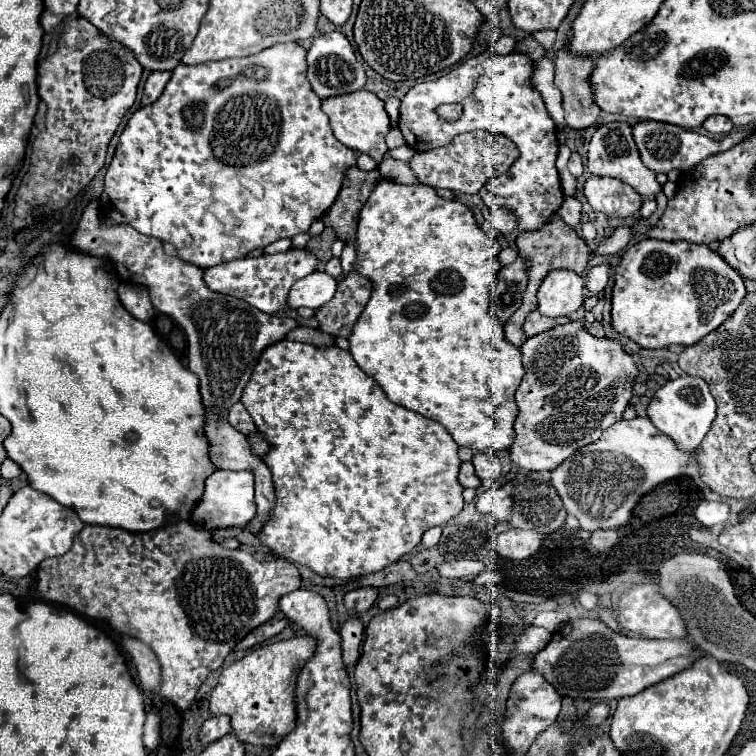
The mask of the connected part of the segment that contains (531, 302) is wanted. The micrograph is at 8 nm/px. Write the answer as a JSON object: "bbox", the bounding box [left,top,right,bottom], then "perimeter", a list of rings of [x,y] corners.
{"bbox":[504,215,590,347],"perimeter":[[[552,215],[548,223],[544,223],[540,229],[536,231],[522,231],[516,239],[516,245],[518,245],[518,253],[520,257],[526,257],[530,269],[528,269],[528,289],[524,293],[524,301],[522,301],[522,307],[508,319],[508,323],[504,325],[504,333],[508,337],[510,343],[514,343],[516,347],[520,347],[526,337],[524,337],[524,331],[522,331],[522,325],[524,325],[524,319],[526,315],[536,309],[536,289],[540,287],[542,279],[546,277],[548,271],[552,269],[572,269],[576,271],[578,275],[584,275],[586,269],[588,269],[588,261],[590,261],[590,249],[588,245],[584,243],[584,239],[574,231],[574,229],[568,229],[568,225],[564,225],[564,221],[560,219],[560,215]]]}

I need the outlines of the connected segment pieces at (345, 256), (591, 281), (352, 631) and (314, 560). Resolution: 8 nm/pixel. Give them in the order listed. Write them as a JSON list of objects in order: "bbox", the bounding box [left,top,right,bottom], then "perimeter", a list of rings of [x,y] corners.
[{"bbox":[340,245,354,279],"perimeter":[[[350,245],[344,247],[340,261],[342,261],[342,275],[340,275],[340,279],[342,279],[344,275],[348,275],[352,271],[352,265],[354,265],[354,251],[350,251]]]},{"bbox":[586,263,610,295],"perimeter":[[[600,263],[600,265],[592,267],[588,271],[588,275],[586,275],[586,287],[588,287],[588,291],[592,291],[592,293],[598,295],[606,287],[608,277],[610,277],[610,263]]]},{"bbox":[340,619,362,669],"perimeter":[[[348,619],[342,627],[340,627],[340,637],[342,637],[342,661],[346,665],[346,669],[354,667],[360,653],[360,643],[362,643],[362,621],[360,619]]]},{"bbox":[242,341,462,579],"perimeter":[[[278,341],[276,345],[270,345],[264,349],[256,369],[252,371],[252,377],[248,385],[244,387],[242,393],[242,403],[250,417],[254,419],[254,425],[258,433],[266,439],[270,445],[268,453],[262,457],[262,461],[268,465],[272,471],[272,481],[274,481],[274,495],[276,495],[276,505],[272,509],[272,515],[264,523],[264,527],[254,535],[258,543],[270,547],[276,555],[282,559],[288,559],[292,563],[298,563],[302,567],[308,567],[320,577],[334,577],[334,579],[350,579],[350,577],[362,577],[368,573],[382,571],[384,567],[392,565],[406,553],[410,553],[422,539],[422,533],[430,527],[440,527],[454,519],[462,507],[462,485],[458,483],[458,471],[460,471],[460,457],[458,457],[458,445],[454,443],[452,435],[436,421],[426,419],[414,411],[408,411],[406,407],[400,407],[382,393],[382,387],[376,385],[352,359],[350,351],[344,351],[340,347],[316,347],[310,343],[298,343],[298,341]]]}]

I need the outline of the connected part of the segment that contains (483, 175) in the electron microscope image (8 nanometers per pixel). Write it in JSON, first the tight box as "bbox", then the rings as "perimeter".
{"bbox":[410,129,518,195],"perimeter":[[[478,129],[478,131],[468,131],[464,135],[458,135],[446,147],[416,153],[410,159],[410,167],[416,173],[416,177],[430,187],[436,187],[436,189],[444,187],[450,191],[472,195],[472,193],[480,193],[484,183],[490,181],[492,177],[506,173],[518,156],[516,145],[508,137]]]}

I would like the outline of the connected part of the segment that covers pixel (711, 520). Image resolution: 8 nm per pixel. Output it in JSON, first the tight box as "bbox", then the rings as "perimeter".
{"bbox":[694,501,730,527],"perimeter":[[[702,501],[702,503],[696,507],[694,515],[696,515],[696,519],[698,519],[704,527],[712,527],[712,525],[724,521],[724,517],[726,517],[726,519],[730,517],[730,505],[726,503],[726,507],[724,507],[724,505],[720,505],[720,503],[716,503],[716,501]]]}

